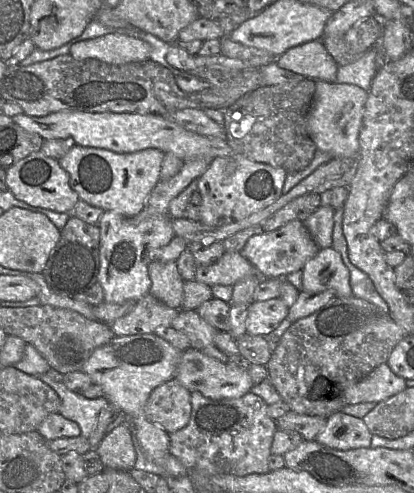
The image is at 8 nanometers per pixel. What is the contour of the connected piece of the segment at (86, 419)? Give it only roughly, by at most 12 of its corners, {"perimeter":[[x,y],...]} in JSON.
{"perimeter":[[50,369],[36,377],[59,396],[58,413],[76,422],[88,439],[104,396],[88,399],[69,390],[63,376]]}

